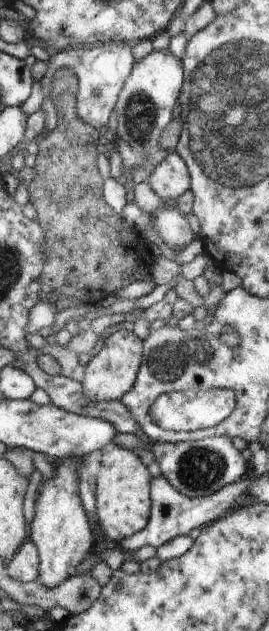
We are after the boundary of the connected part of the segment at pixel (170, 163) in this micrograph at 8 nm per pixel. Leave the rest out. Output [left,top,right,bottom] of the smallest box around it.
[147,152,191,199]

